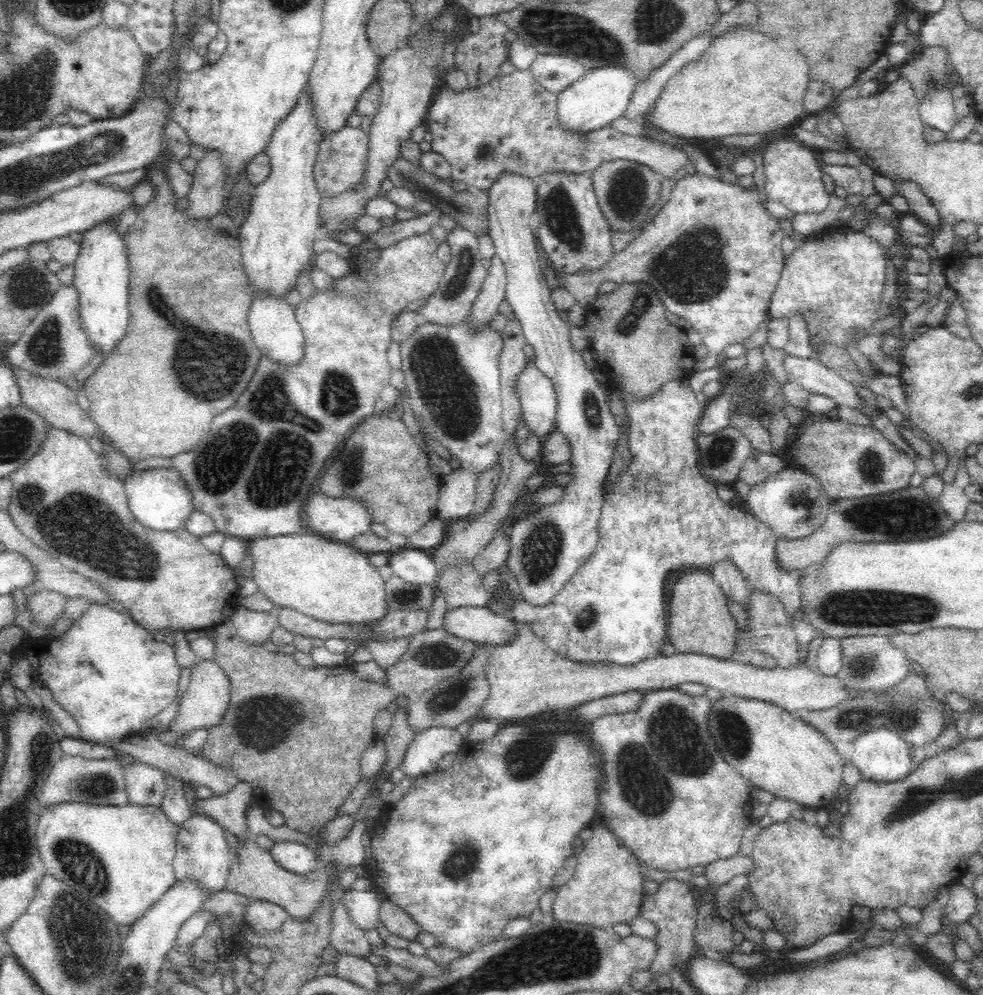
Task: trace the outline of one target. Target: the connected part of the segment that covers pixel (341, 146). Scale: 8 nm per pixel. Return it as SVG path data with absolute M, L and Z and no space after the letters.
M348 126L324 139L319 146L313 175L315 185L321 197L333 197L339 195L343 190L355 187L361 183L363 168L367 163L367 151L369 148L369 137L363 128L350 128Z

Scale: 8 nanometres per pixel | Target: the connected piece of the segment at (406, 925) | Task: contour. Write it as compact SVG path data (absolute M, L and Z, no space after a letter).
M389 900L381 903L378 916L379 921L386 926L390 934L397 934L409 941L414 941L416 934L420 934L422 931L420 923L416 923L406 914L406 911Z

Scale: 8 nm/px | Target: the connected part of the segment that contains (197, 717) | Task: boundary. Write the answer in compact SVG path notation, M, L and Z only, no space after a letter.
M196 660L192 668L190 682L186 691L180 697L179 706L168 730L189 733L196 728L212 728L220 724L224 718L230 700L230 681L224 671L215 663L215 660Z

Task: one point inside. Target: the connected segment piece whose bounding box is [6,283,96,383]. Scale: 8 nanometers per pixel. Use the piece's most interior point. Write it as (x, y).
(54, 346)

